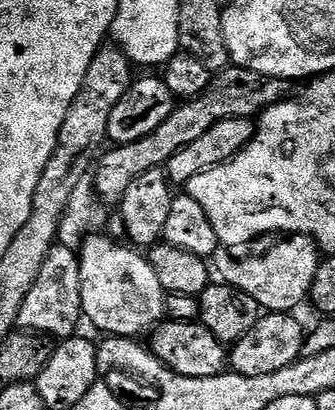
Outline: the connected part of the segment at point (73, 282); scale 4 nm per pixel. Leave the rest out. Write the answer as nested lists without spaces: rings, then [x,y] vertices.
[[[57,244],[46,256],[42,264],[42,272],[38,272],[38,280],[34,280],[30,292],[26,292],[26,300],[22,300],[16,325],[24,332],[35,332],[63,340],[77,333],[76,325],[79,322],[82,322],[80,256],[77,251]]]

